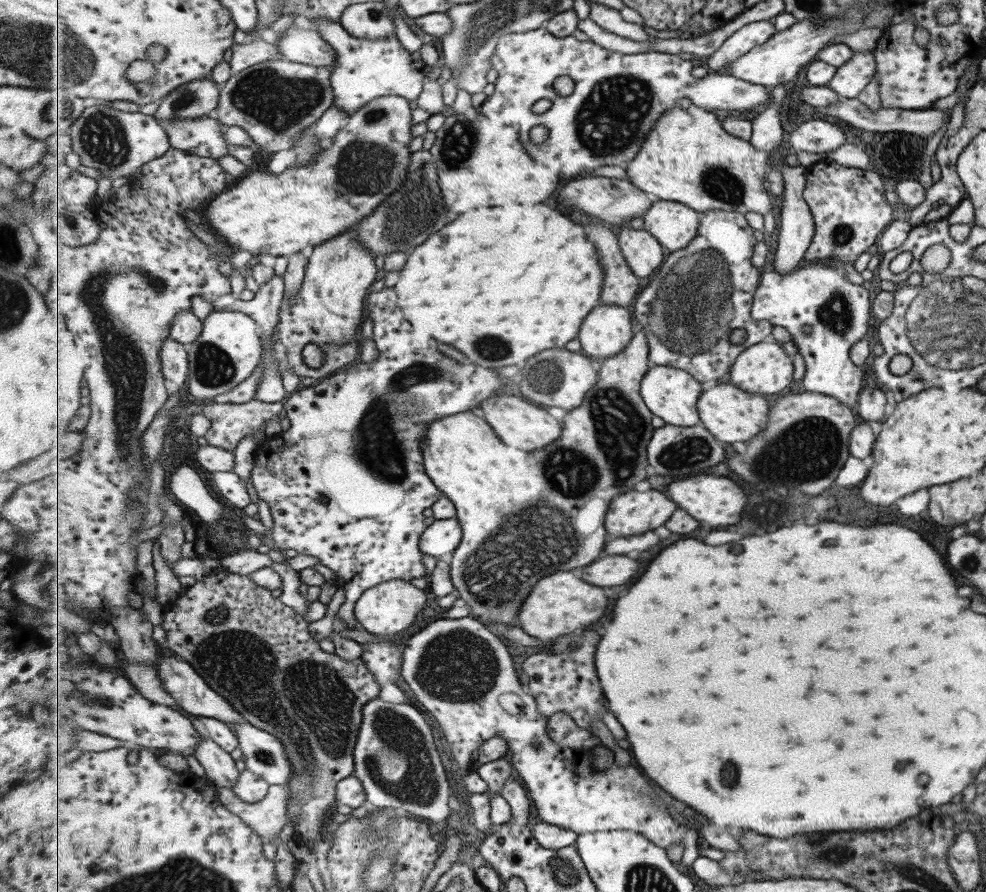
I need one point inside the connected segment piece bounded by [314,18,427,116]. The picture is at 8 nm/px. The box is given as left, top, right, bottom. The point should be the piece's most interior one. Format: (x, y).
(366, 69)

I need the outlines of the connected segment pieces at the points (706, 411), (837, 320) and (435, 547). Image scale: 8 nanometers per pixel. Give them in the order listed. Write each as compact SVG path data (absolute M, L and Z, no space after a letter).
M733 383L717 384L715 388L706 387L699 398L699 415L702 424L713 436L728 444L733 442L747 443L759 432L763 432L771 420L771 404L759 393L751 393L737 388Z
M816 261L801 264L791 274L779 274L774 270L763 273L753 298L751 316L753 320L767 320L774 328L785 328L791 333L792 341L799 347L800 354L806 361L807 371L802 379L806 391L837 397L848 407L855 404L857 392L861 390L863 384L863 372L860 367L852 364L849 352L850 347L859 342L859 338L867 330L869 296L863 290L863 286L851 284L847 276L843 276L841 266L833 266L826 261Z
M457 517L435 520L421 535L421 552L438 558L447 552L454 553L463 540L461 523Z

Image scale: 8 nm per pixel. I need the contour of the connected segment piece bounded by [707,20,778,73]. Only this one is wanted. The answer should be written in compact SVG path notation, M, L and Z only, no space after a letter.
M767 20L746 24L727 39L715 54L707 58L708 68L716 73L724 73L727 68L731 68L735 60L765 44L777 31L775 24Z

